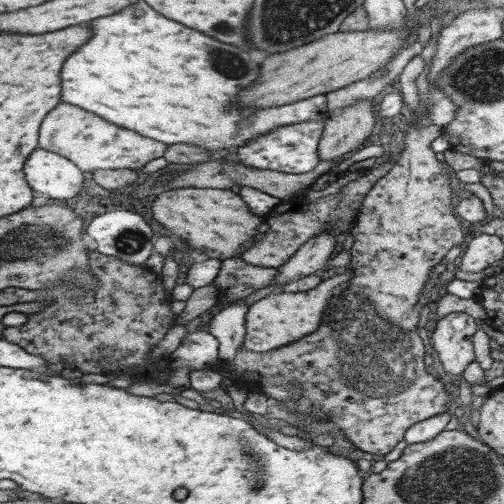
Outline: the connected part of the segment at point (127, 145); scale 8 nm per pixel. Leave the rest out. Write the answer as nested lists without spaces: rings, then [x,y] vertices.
[[[60,104],[52,116],[44,122],[44,136],[40,140],[40,147],[50,152],[59,153],[84,170],[95,173],[96,171],[116,171],[118,169],[131,169],[143,172],[143,169],[154,160],[166,156],[169,145],[150,136],[142,136],[140,133],[114,124],[98,116],[96,112],[90,112],[86,108],[74,106],[74,104]]]

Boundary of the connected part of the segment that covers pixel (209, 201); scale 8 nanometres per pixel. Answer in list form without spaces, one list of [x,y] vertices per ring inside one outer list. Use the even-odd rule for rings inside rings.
[[[178,188],[158,197],[153,204],[154,217],[174,235],[184,238],[194,250],[204,251],[210,259],[225,261],[242,257],[257,244],[256,236],[267,216],[255,213],[241,194],[221,188]]]

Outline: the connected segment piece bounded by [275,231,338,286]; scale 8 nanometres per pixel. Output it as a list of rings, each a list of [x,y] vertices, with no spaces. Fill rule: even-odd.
[[[320,231],[296,251],[294,258],[288,264],[279,268],[281,274],[275,284],[287,286],[326,268],[325,264],[330,259],[336,244],[338,241],[332,231]]]

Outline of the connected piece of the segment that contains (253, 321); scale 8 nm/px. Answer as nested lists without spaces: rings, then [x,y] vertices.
[[[353,273],[335,275],[324,280],[316,288],[307,292],[283,292],[270,294],[255,302],[248,313],[248,335],[244,341],[243,348],[252,352],[272,352],[278,348],[287,347],[288,344],[296,343],[296,340],[303,339],[318,330],[328,300],[333,296],[336,288],[347,285],[354,277]]]

